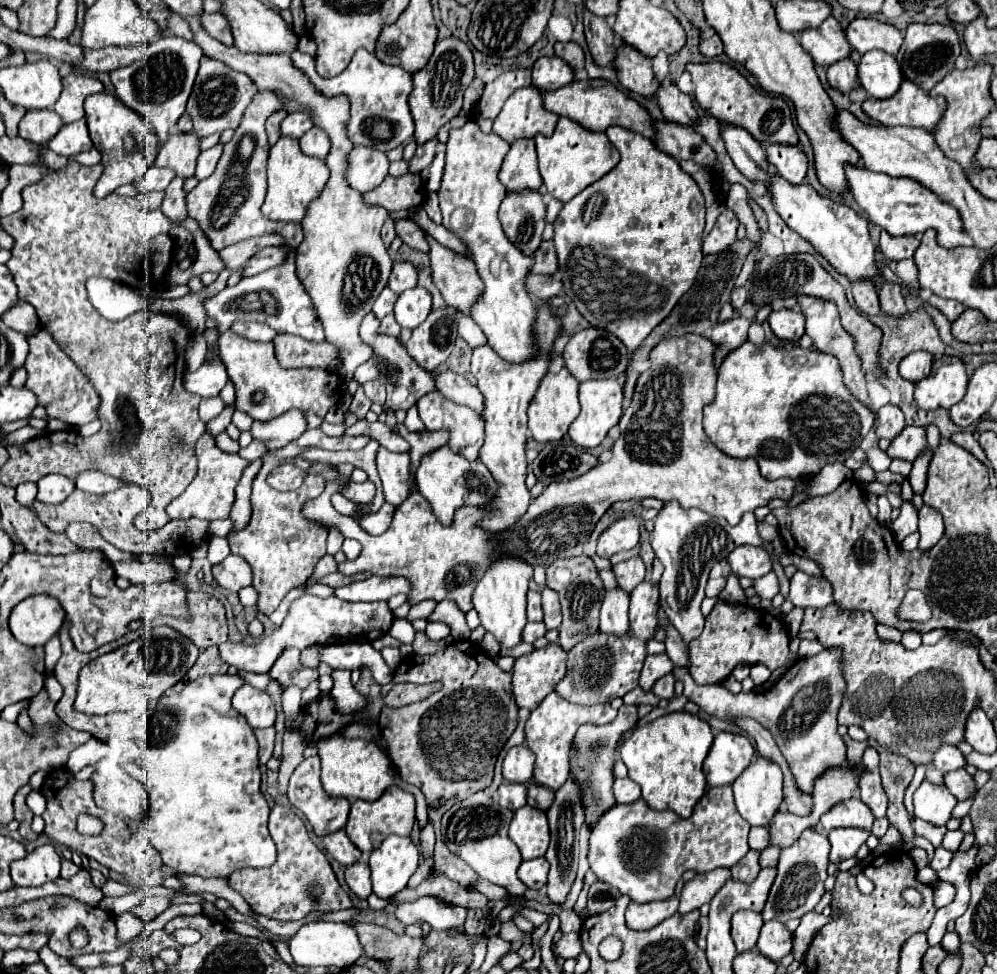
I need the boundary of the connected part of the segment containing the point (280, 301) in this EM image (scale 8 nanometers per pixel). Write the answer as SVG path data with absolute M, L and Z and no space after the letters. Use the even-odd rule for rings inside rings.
M292 248L280 266L268 268L252 278L244 278L236 286L224 288L220 294L206 300L208 316L218 322L218 334L226 332L234 320L258 320L258 322L272 326L274 330L278 330L282 334L286 332L286 334L302 336L306 340L322 342L324 330L312 310L310 298L308 298L306 290L302 288L302 282L296 276L294 258L296 258L296 250ZM260 298L266 298L266 300L260 300Z

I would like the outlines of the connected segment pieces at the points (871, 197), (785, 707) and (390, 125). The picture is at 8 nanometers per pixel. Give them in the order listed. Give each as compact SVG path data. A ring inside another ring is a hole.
M846 166L846 176L850 182L850 192L860 208L870 216L870 220L884 228L892 236L914 236L924 234L928 228L938 232L938 244L942 248L972 246L972 240L964 234L964 224L960 212L952 204L944 204L932 190L924 188L912 178L892 178L888 174L876 174L864 166Z
M834 648L822 650L820 654L806 658L802 662L804 668L796 668L796 664L790 666L790 670L786 670L786 674L776 682L776 686L764 690L762 696L760 692L758 694L740 692L734 696L724 686L700 686L688 676L686 670L678 670L678 668L674 668L672 674L676 674L676 678L682 678L684 696L694 704L698 704L708 714L728 722L732 722L734 716L752 716L758 722L762 722L762 726L772 732L780 752L784 754L790 772L794 776L796 788L804 794L812 794L814 782L828 768L836 768L846 762L846 744L836 732L836 714L842 702L842 694L846 690L840 660L842 660L840 650ZM806 708L808 714L814 716L814 722L798 724L798 718L806 716Z
M358 50L348 64L348 68L334 78L320 78L316 74L314 58L302 52L294 52L290 56L292 66L308 76L310 84L324 96L340 96L346 94L350 100L350 120L348 120L348 138L354 144L370 146L382 152L388 152L400 144L412 140L414 120L408 108L408 96L412 92L412 76L398 66L388 66L380 62L374 54L366 50Z

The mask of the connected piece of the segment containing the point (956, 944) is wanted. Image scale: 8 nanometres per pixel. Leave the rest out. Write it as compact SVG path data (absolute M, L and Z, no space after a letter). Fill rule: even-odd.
M948 932L940 944L944 946L944 950L948 954L958 954L960 952L960 938L958 938L956 932Z

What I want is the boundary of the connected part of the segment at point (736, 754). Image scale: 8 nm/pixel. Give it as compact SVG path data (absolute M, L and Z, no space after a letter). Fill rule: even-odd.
M720 732L704 760L704 774L708 786L732 784L750 764L754 756L754 746L742 734Z

